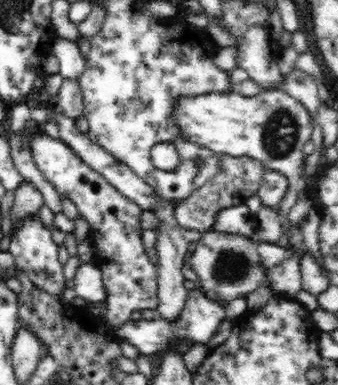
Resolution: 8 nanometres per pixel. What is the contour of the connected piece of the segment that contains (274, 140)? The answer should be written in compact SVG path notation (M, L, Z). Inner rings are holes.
M265 89L250 97L236 91L181 96L175 102L171 117L179 134L188 142L222 155L254 159L262 163L266 170L276 170L284 175L288 179L291 194L284 196L280 202L280 215L286 216L290 207L296 204L301 189L300 174L305 164L302 148L312 138L314 125L304 104L285 90Z

